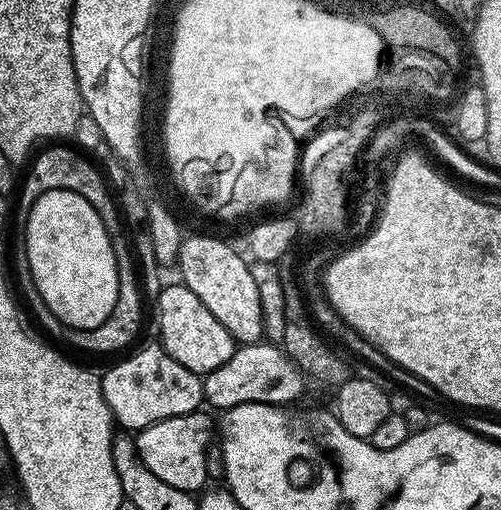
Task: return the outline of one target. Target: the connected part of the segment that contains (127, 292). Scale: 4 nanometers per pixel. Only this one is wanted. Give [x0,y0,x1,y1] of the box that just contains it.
[21,146,143,352]

